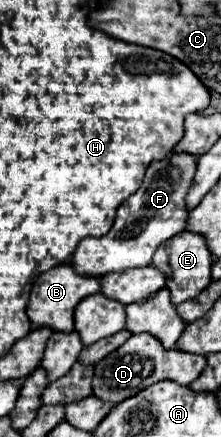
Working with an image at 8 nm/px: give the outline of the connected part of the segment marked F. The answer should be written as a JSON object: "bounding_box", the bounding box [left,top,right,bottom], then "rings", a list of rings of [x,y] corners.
{"bounding_box":[70,153,196,277],"rings":[[[172,153],[170,159],[152,163],[146,171],[140,189],[118,207],[118,215],[110,233],[106,233],[106,237],[100,239],[86,237],[78,243],[78,249],[70,259],[72,269],[82,277],[102,277],[106,273],[118,273],[150,265],[156,247],[166,239],[174,237],[176,233],[184,231],[186,227],[188,211],[184,197],[192,185],[194,173],[196,157],[190,157],[190,153]]]}

